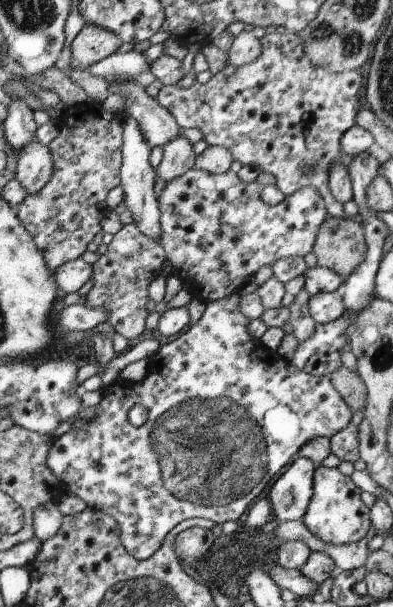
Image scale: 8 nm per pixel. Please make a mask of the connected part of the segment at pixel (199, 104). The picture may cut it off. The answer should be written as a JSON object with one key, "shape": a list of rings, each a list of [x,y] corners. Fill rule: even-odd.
{"shape":[[[270,33],[262,38],[263,53],[249,63],[213,74],[207,83],[194,82],[191,87],[163,86],[156,101],[167,109],[184,129],[198,128],[208,146],[222,146],[231,151],[232,157],[242,165],[261,169],[276,178],[276,185],[285,197],[303,187],[316,187],[326,201],[332,217],[346,219],[342,204],[336,201],[329,186],[329,169],[341,153],[342,137],[356,124],[358,99],[362,91],[360,70],[332,73],[327,68],[316,67],[304,51],[304,40],[296,33]]]}

